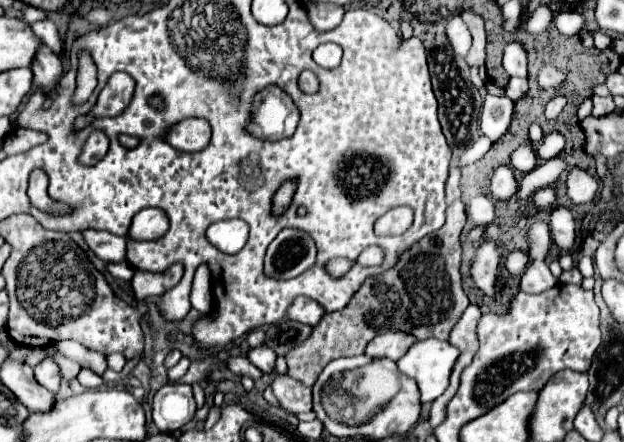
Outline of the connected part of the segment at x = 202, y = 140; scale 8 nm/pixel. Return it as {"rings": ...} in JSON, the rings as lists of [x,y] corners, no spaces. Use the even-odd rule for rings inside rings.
{"rings":[[[186,118],[174,124],[168,134],[166,142],[178,150],[204,150],[210,142],[210,124],[204,118]]]}

